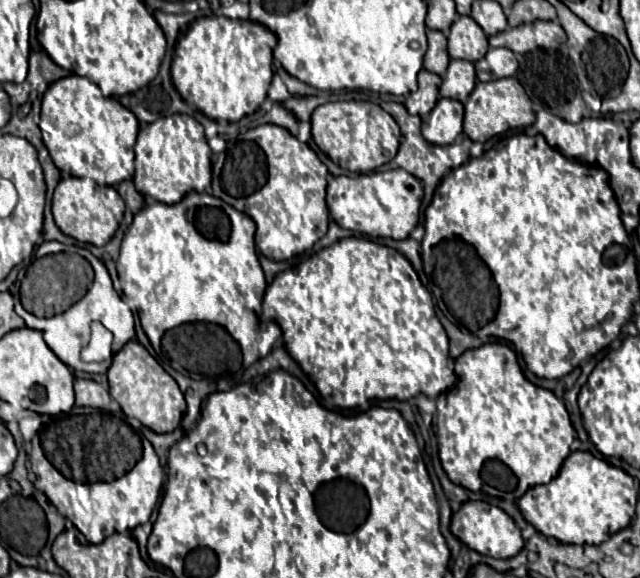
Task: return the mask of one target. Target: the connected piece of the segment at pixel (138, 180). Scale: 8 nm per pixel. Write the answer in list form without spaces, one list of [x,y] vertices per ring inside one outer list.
[[[173,114],[145,126],[135,144],[135,188],[163,204],[179,202],[187,192],[203,192],[211,182],[211,148],[203,126],[187,116]]]

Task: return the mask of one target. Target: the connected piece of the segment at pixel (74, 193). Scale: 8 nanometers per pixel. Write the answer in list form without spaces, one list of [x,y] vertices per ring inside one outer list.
[[[65,176],[57,184],[57,190],[52,197],[52,214],[55,224],[61,228],[63,234],[79,240],[89,242],[95,246],[103,246],[111,240],[115,230],[119,228],[125,212],[125,202],[112,186],[99,186],[75,176]]]

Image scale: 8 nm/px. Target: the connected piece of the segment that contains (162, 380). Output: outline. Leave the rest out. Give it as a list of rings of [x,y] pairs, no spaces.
[[[127,342],[119,352],[113,354],[111,368],[107,370],[111,396],[119,402],[128,419],[137,419],[153,432],[173,432],[187,410],[183,392],[177,382],[161,368],[161,364],[137,342]]]

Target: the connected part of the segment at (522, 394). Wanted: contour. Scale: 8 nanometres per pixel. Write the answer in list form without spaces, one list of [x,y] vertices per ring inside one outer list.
[[[495,342],[465,350],[455,360],[455,374],[459,376],[459,384],[436,400],[436,434],[443,470],[453,484],[459,484],[473,494],[485,492],[489,498],[499,498],[499,502],[493,504],[505,510],[507,506],[515,508],[527,488],[547,484],[555,478],[563,460],[569,456],[571,442],[575,440],[569,412],[551,390],[539,388],[523,376],[517,354],[507,344]]]

